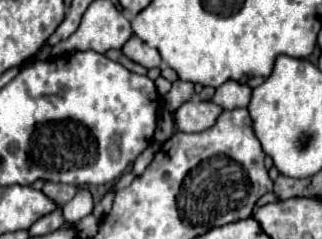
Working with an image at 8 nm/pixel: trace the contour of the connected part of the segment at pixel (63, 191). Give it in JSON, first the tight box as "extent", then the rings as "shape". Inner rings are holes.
{"extent":[42,183,78,205],"shape":[[[44,183],[42,191],[44,191],[48,197],[52,197],[56,203],[64,205],[64,203],[68,203],[68,201],[76,195],[78,187],[76,187],[76,185],[66,185],[66,183]]]}

